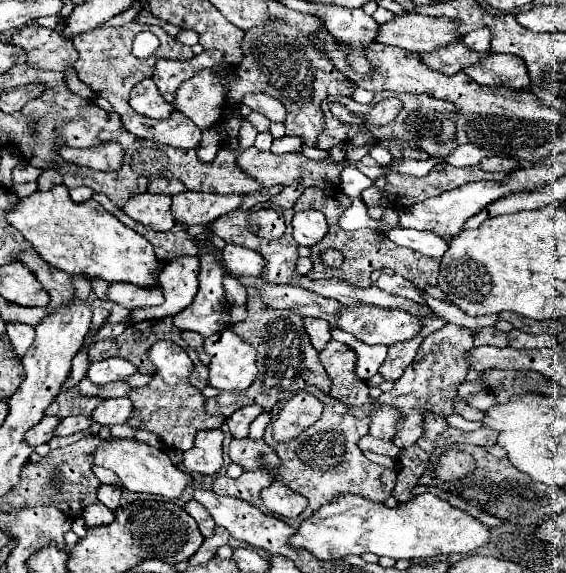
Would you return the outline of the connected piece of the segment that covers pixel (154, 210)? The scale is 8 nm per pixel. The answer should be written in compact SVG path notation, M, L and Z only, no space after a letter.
M145 192L129 198L129 202L123 206L123 212L139 224L145 224L157 232L167 232L175 226L169 206L171 206L169 196Z

